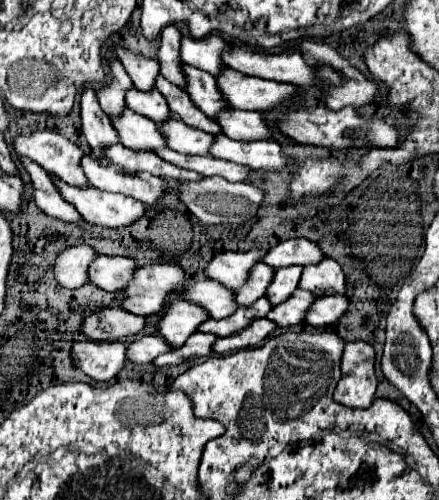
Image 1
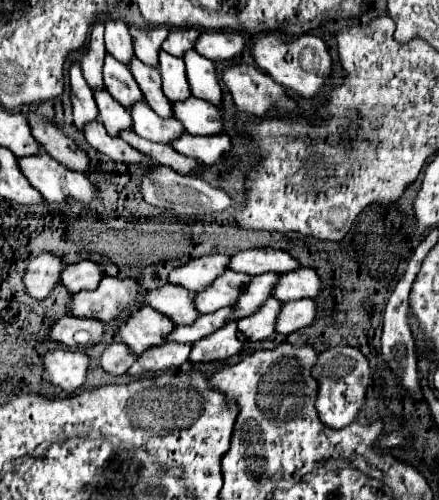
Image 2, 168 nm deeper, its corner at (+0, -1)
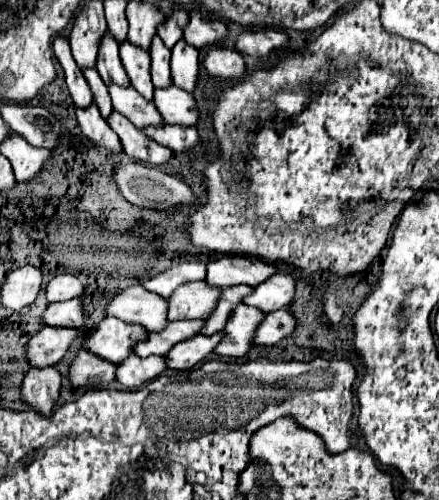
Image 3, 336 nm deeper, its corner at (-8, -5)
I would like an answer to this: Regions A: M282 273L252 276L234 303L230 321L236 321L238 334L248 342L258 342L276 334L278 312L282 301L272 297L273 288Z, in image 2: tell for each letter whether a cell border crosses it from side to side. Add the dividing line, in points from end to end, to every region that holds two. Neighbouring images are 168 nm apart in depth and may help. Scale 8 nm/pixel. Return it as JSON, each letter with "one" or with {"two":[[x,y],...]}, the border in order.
{"A":{"two":[[271,297],[252,314],[241,317],[237,321]]}}

